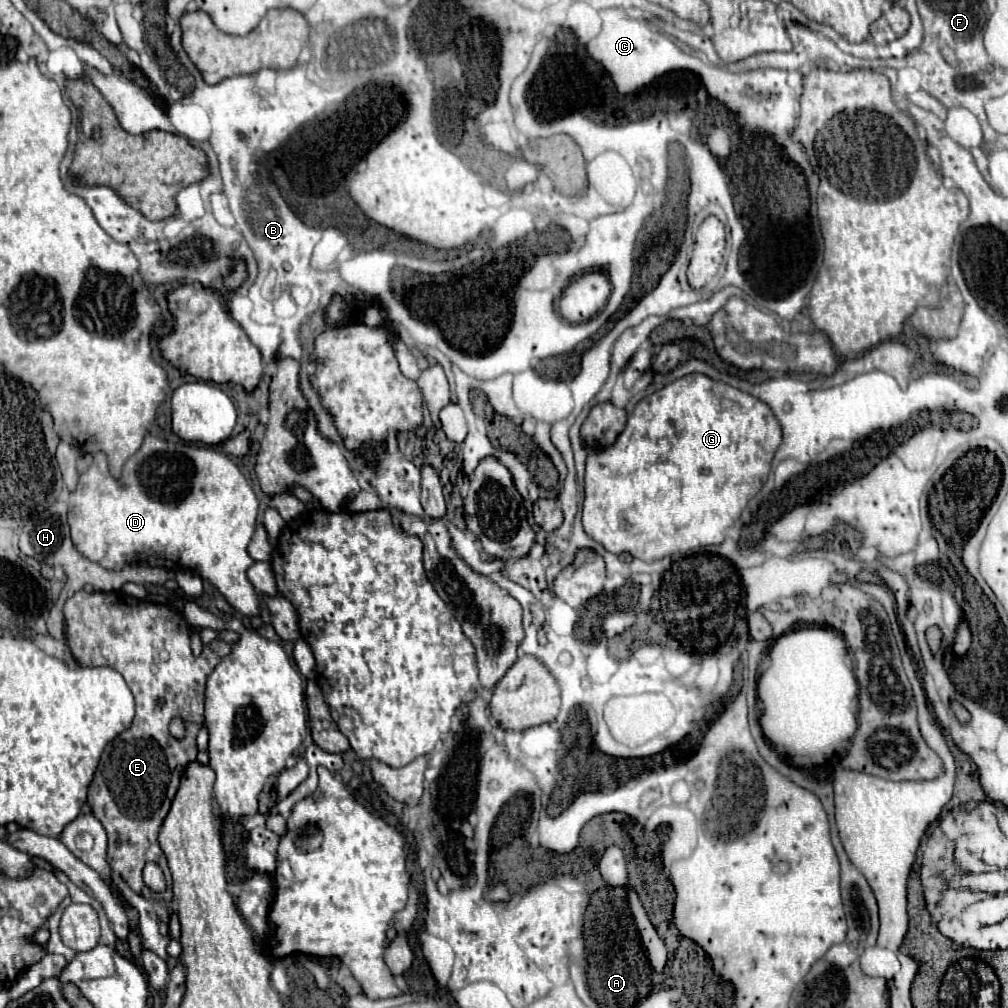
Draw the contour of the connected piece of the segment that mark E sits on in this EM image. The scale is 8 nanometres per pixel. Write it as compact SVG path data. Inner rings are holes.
M79 590L63 604L63 616L65 640L73 658L81 666L115 668L135 696L135 718L131 726L105 746L93 782L89 784L87 802L109 838L107 862L113 874L121 876L135 894L171 900L171 872L165 854L159 848L157 834L171 808L185 768L197 756L195 736L203 726L207 674L231 652L231 646L219 638L205 644L203 652L195 658L189 646L191 626L181 610L167 604L139 600L125 592L103 594ZM185 702L193 712L183 708ZM173 718L185 722L185 738L181 740L169 732L169 722ZM147 862L155 862L165 872L167 890L163 894L153 894L145 886L141 870Z

